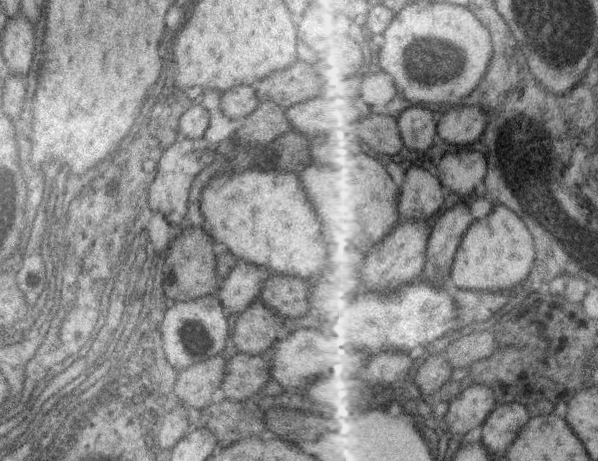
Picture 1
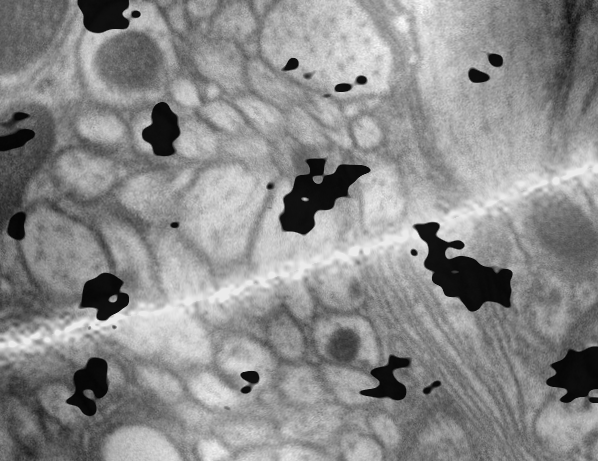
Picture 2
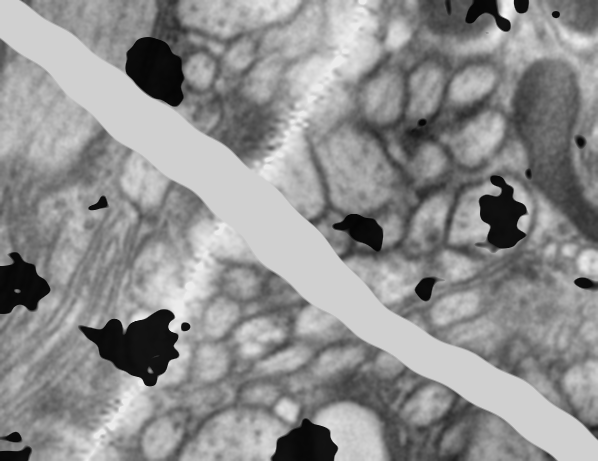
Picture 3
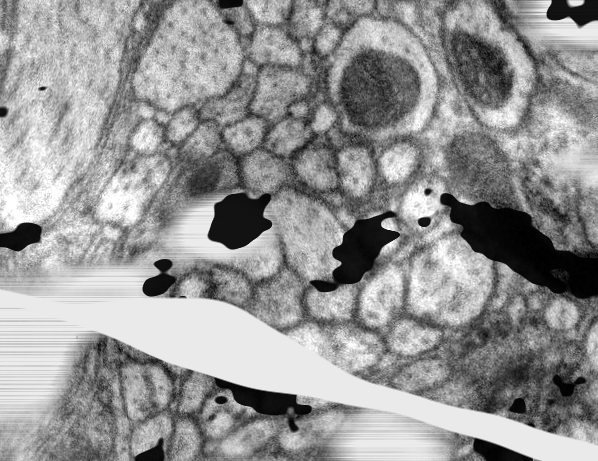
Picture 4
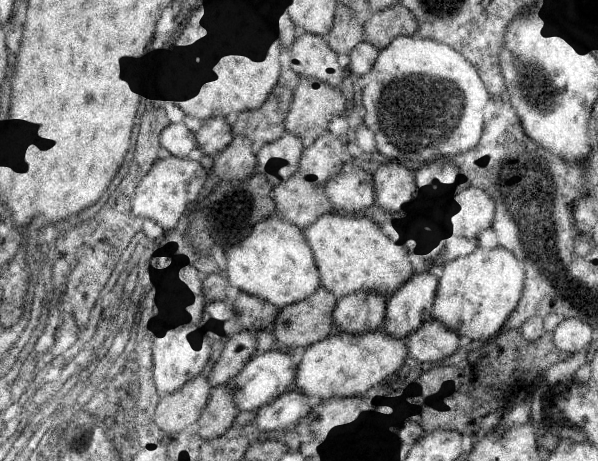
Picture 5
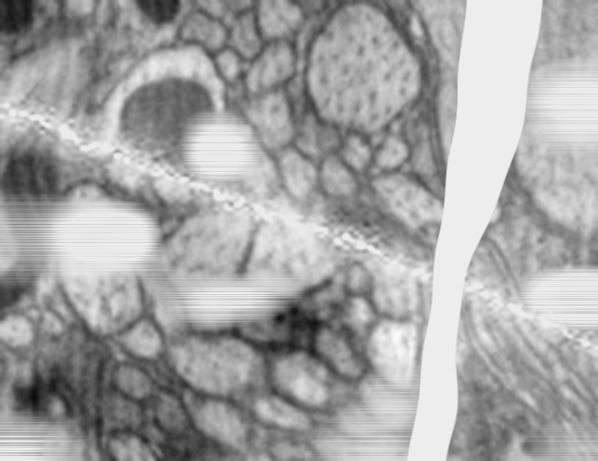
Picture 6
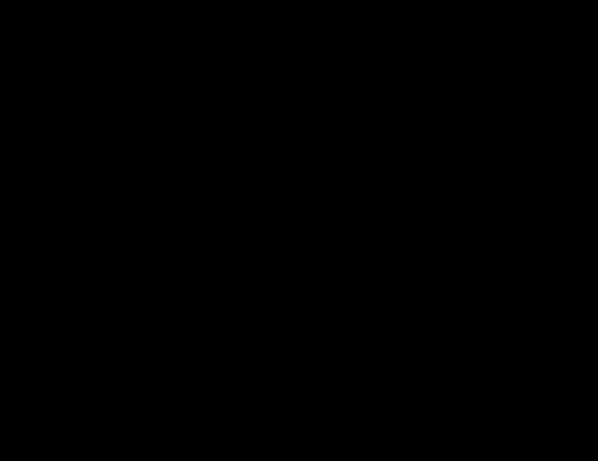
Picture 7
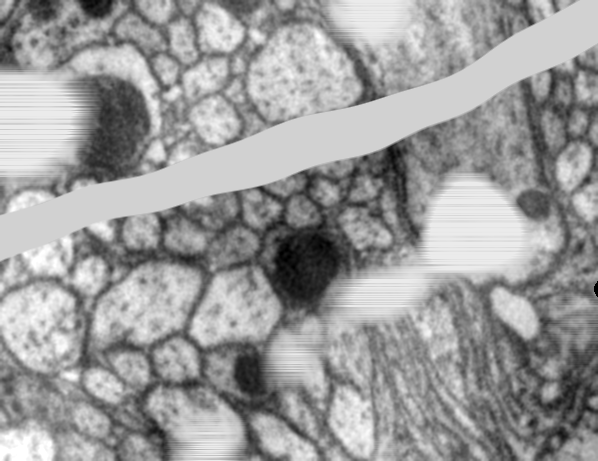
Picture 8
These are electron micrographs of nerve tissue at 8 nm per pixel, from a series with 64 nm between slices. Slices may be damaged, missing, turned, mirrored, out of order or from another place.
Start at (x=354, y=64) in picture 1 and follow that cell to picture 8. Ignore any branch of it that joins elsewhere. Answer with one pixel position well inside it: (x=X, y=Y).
(x=213, y=117)

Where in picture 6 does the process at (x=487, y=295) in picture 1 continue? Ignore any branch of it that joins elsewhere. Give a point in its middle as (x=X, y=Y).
(x=142, y=340)

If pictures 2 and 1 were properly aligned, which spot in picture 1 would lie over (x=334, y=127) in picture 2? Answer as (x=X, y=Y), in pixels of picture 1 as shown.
(x=226, y=120)

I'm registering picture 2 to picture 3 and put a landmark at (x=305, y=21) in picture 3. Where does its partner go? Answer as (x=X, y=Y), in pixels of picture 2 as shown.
(x=266, y=77)

